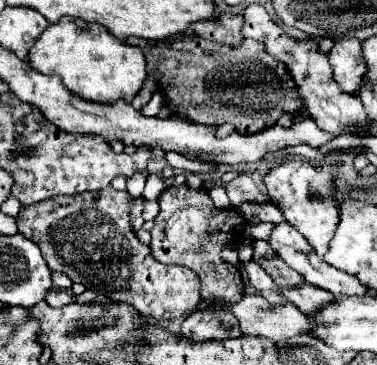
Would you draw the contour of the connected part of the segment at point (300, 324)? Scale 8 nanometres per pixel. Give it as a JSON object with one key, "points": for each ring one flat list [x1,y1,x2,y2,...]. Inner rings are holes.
{"points":[[245,295,239,303,233,307,227,305,213,305,213,307,225,307,229,309,241,325,241,331,245,335,255,337,267,337,271,341,289,339,295,335,307,335,307,315,295,309,291,301,285,301,285,305,271,305,261,295]]}

